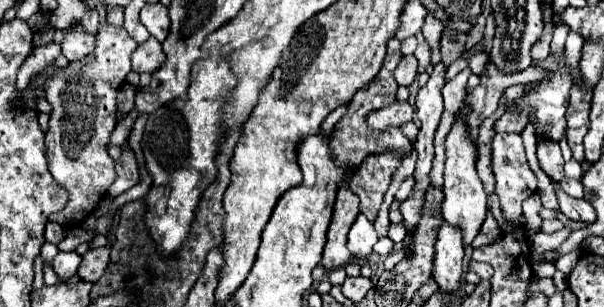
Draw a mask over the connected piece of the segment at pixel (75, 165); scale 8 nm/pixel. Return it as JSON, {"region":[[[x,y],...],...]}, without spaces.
{"region":[[[108,23],[100,25],[96,41],[92,55],[60,69],[46,83],[46,99],[52,105],[50,125],[46,131],[48,169],[68,191],[66,207],[50,215],[50,221],[60,225],[80,223],[90,215],[116,179],[114,161],[106,153],[106,145],[116,127],[116,93],[132,71],[130,55],[136,51],[138,43],[126,33],[126,29]]]}

